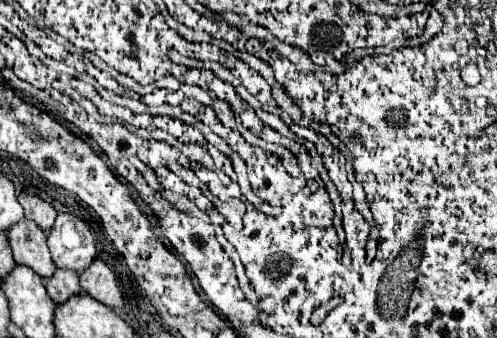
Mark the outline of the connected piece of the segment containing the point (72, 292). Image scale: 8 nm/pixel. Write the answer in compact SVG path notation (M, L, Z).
M56 270L52 278L46 280L46 290L50 294L50 298L56 302L56 304L64 304L66 300L70 300L72 296L78 296L82 294L82 288L80 288L80 280L78 280L78 274L72 272L72 270Z

